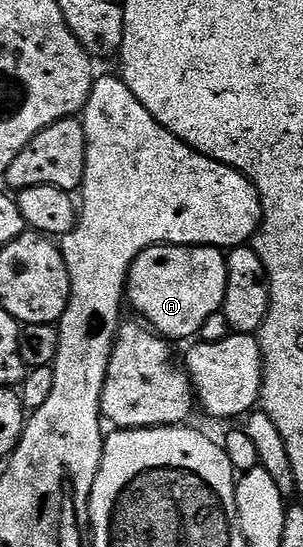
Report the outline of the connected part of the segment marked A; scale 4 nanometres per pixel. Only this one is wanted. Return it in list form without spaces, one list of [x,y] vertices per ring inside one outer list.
[[[150,246],[133,260],[125,298],[138,317],[160,338],[194,339],[209,316],[220,313],[225,300],[227,260],[217,246]]]

